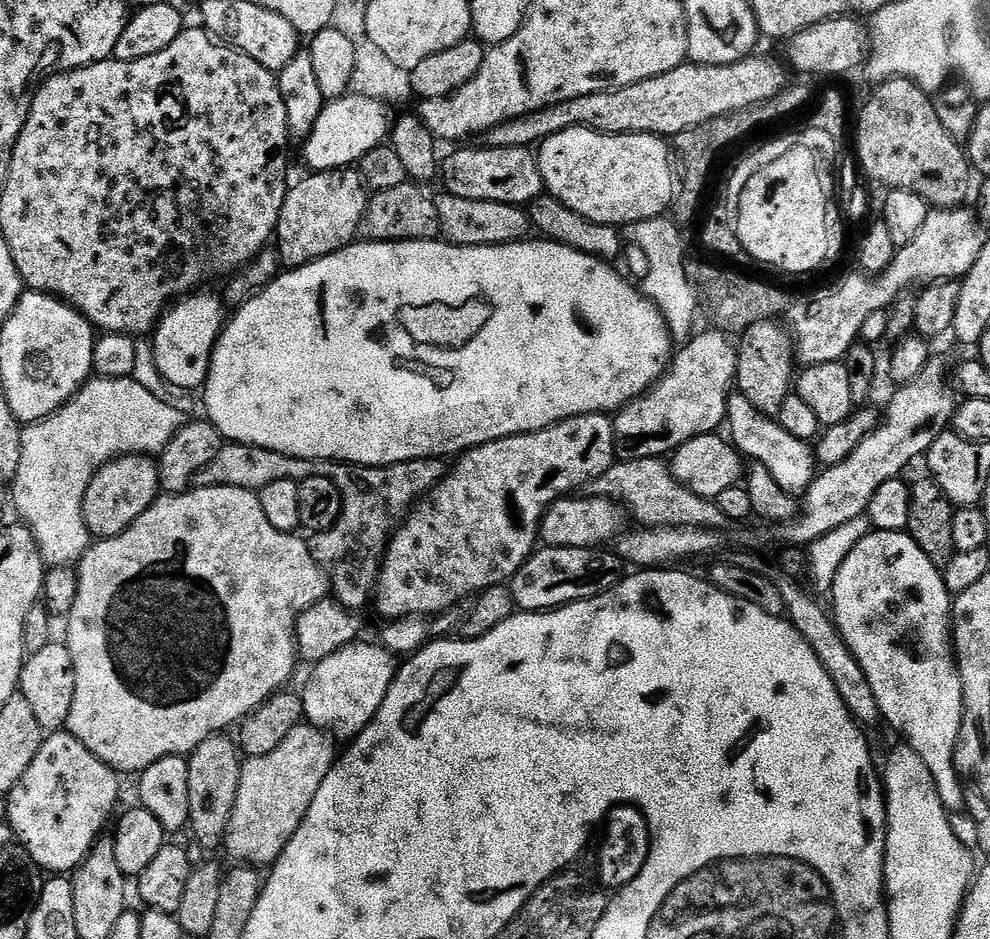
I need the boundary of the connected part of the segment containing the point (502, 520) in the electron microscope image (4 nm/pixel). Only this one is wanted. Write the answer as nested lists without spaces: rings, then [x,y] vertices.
[[[591,412],[585,416],[571,416],[568,420],[562,420],[558,424],[551,424],[549,428],[543,428],[537,432],[527,432],[517,436],[507,436],[494,442],[486,442],[477,448],[470,448],[466,452],[459,453],[455,457],[456,465],[449,467],[440,479],[440,483],[433,486],[428,493],[419,497],[412,506],[412,511],[405,515],[402,523],[392,533],[388,546],[384,550],[384,558],[380,561],[380,575],[376,577],[374,589],[374,605],[380,616],[385,616],[385,621],[407,620],[409,618],[429,618],[435,612],[444,612],[447,608],[455,606],[459,600],[475,597],[485,592],[496,584],[507,585],[515,576],[517,570],[531,558],[532,553],[537,551],[538,537],[542,532],[542,521],[545,512],[556,503],[557,500],[567,497],[575,488],[604,476],[612,468],[612,463],[618,460],[618,441],[614,431],[614,424],[607,415]]]

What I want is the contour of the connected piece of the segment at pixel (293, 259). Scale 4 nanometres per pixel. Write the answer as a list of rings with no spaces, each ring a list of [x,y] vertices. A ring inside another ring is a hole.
[[[355,167],[333,168],[330,172],[316,170],[311,174],[289,187],[276,227],[274,244],[280,247],[280,256],[289,269],[300,268],[348,247],[361,235],[368,209],[370,189]]]

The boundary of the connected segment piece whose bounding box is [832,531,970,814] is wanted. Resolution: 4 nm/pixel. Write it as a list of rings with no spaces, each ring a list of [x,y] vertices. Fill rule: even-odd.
[[[907,531],[894,532],[891,534],[871,534],[868,535],[853,548],[848,558],[842,563],[837,570],[836,582],[832,586],[832,604],[836,607],[834,610],[834,621],[839,628],[841,635],[847,640],[848,648],[860,663],[860,671],[863,679],[872,687],[872,696],[876,699],[876,704],[880,707],[882,715],[888,719],[888,724],[896,732],[901,732],[905,736],[907,747],[912,748],[926,762],[930,774],[936,783],[938,794],[942,798],[944,807],[949,813],[962,813],[969,807],[970,796],[964,793],[965,781],[959,772],[956,771],[956,743],[960,741],[960,731],[964,725],[964,678],[958,667],[958,661],[954,655],[954,621],[952,618],[952,606],[954,603],[953,593],[949,591],[947,582],[944,580],[941,569],[937,561],[928,557],[923,552],[922,547],[915,541],[913,536]]]

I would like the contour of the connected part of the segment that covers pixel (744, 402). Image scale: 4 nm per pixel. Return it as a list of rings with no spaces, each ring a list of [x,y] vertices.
[[[739,394],[729,396],[726,424],[727,427],[732,427],[730,440],[741,457],[747,458],[749,461],[752,459],[757,465],[768,470],[784,493],[799,494],[800,491],[803,493],[805,490],[811,489],[812,481],[818,475],[818,460],[814,452],[812,454],[811,447],[807,443],[796,444],[794,434],[790,434],[771,415],[765,414],[753,406],[750,398]]]

